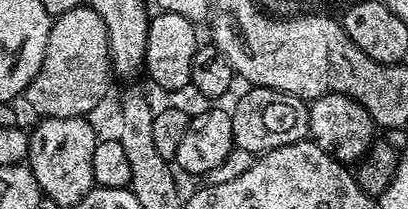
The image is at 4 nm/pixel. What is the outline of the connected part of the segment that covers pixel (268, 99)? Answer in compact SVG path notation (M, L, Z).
M265 87L247 88L248 92L236 103L236 108L231 108L232 116L232 142L238 149L246 149L251 155L261 156L266 151L273 151L282 145L303 143L309 138L310 117L308 116L309 104L305 100L294 97L290 93L282 93L278 89Z

